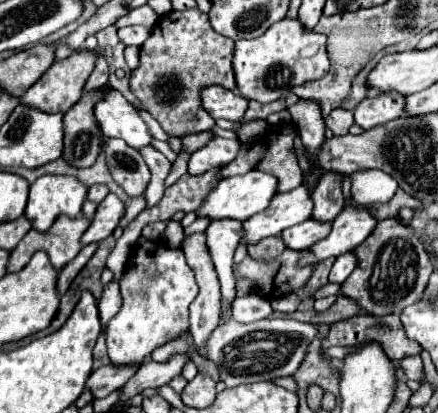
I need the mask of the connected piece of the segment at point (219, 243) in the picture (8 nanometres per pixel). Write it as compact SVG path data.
M223 218L219 222L211 222L209 228L205 230L213 254L213 264L217 268L219 282L221 282L223 310L229 308L229 304L233 304L233 300L237 298L235 278L233 278L233 254L239 246L241 226L243 222L235 222L233 218Z

